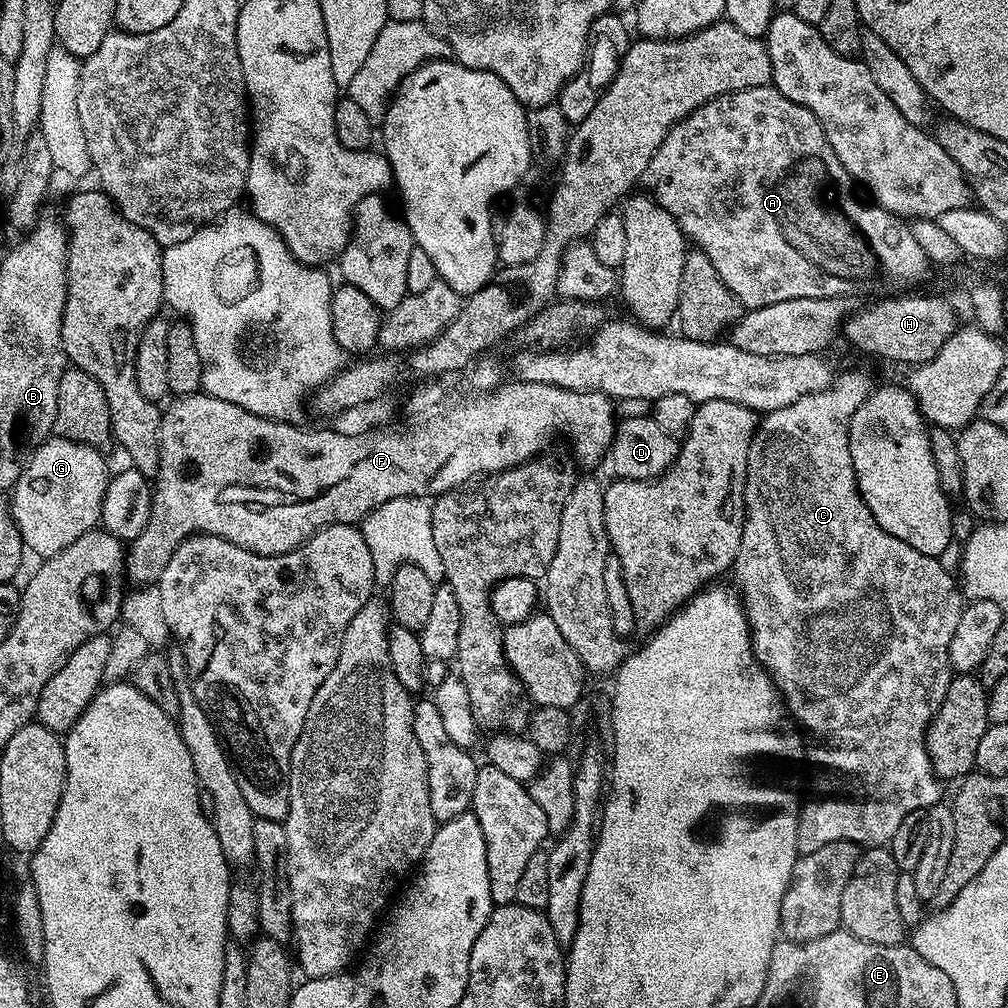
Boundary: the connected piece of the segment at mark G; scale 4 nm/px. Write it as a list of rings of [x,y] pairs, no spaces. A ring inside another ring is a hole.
[[[53,435],[32,449],[19,478],[10,489],[12,519],[15,520],[24,547],[29,553],[37,552],[40,558],[58,554],[70,542],[82,538],[82,534],[93,531],[100,524],[100,511],[110,479],[105,453],[94,446],[70,442],[66,438]]]

